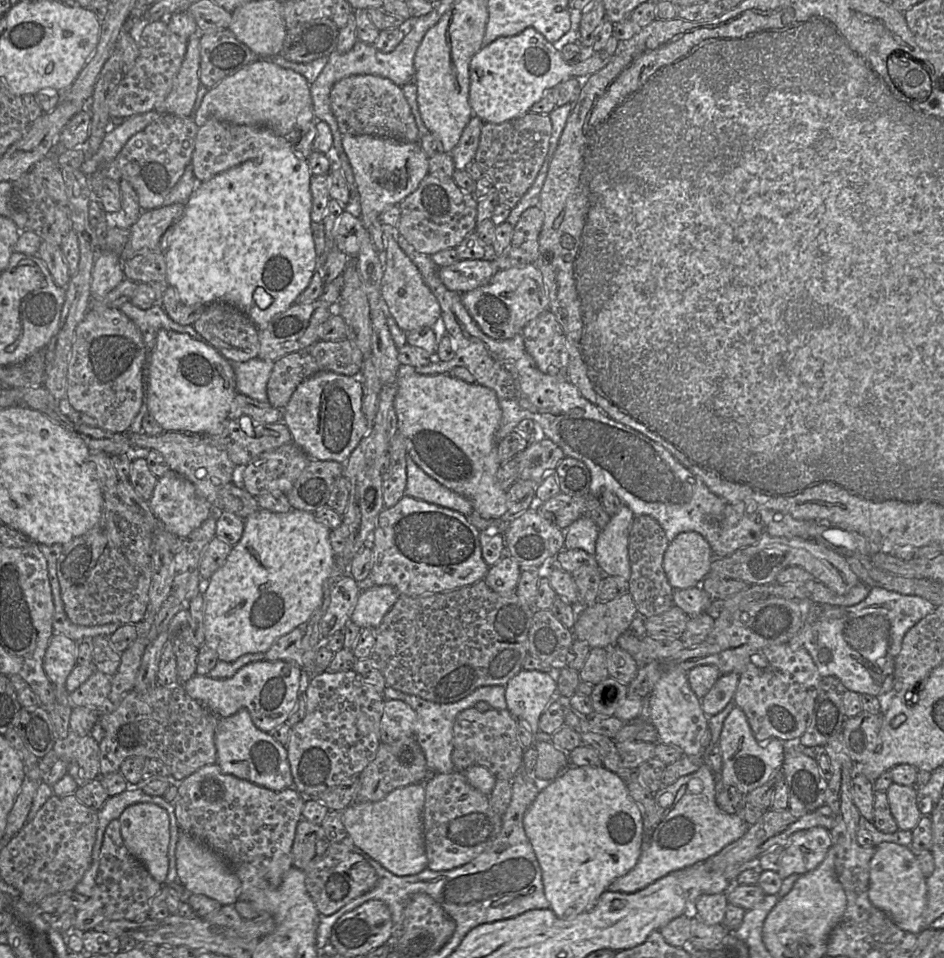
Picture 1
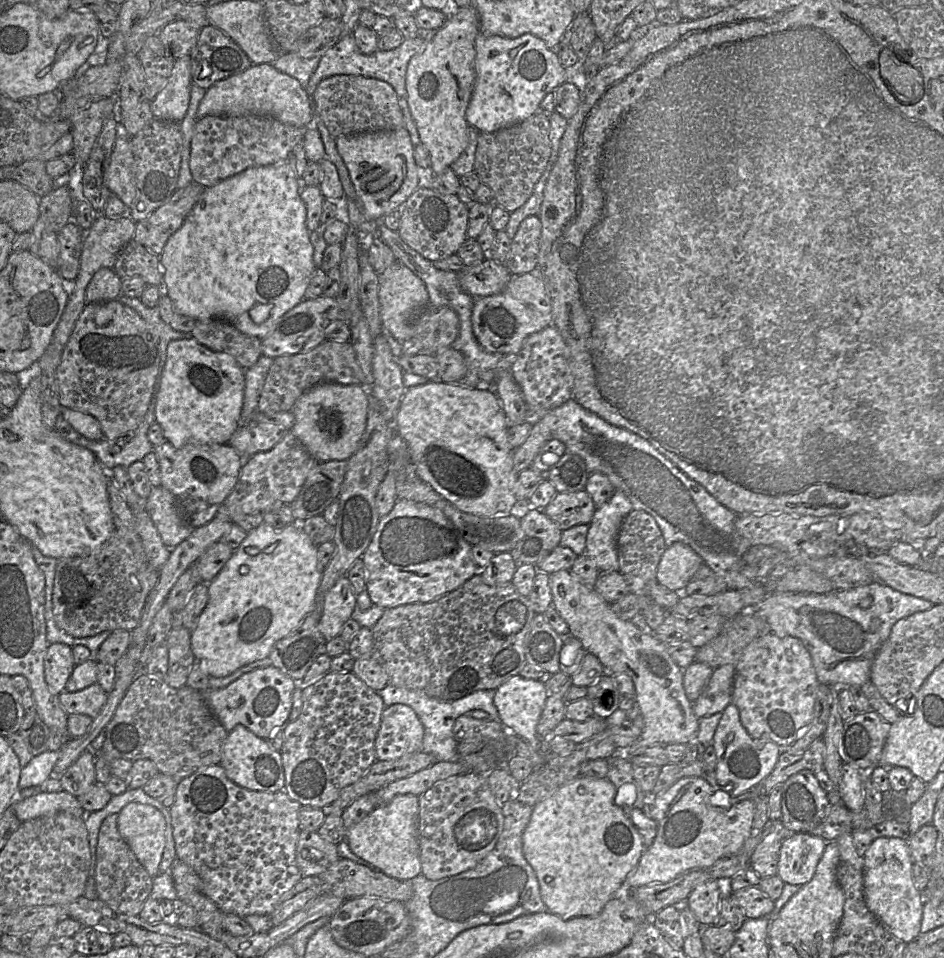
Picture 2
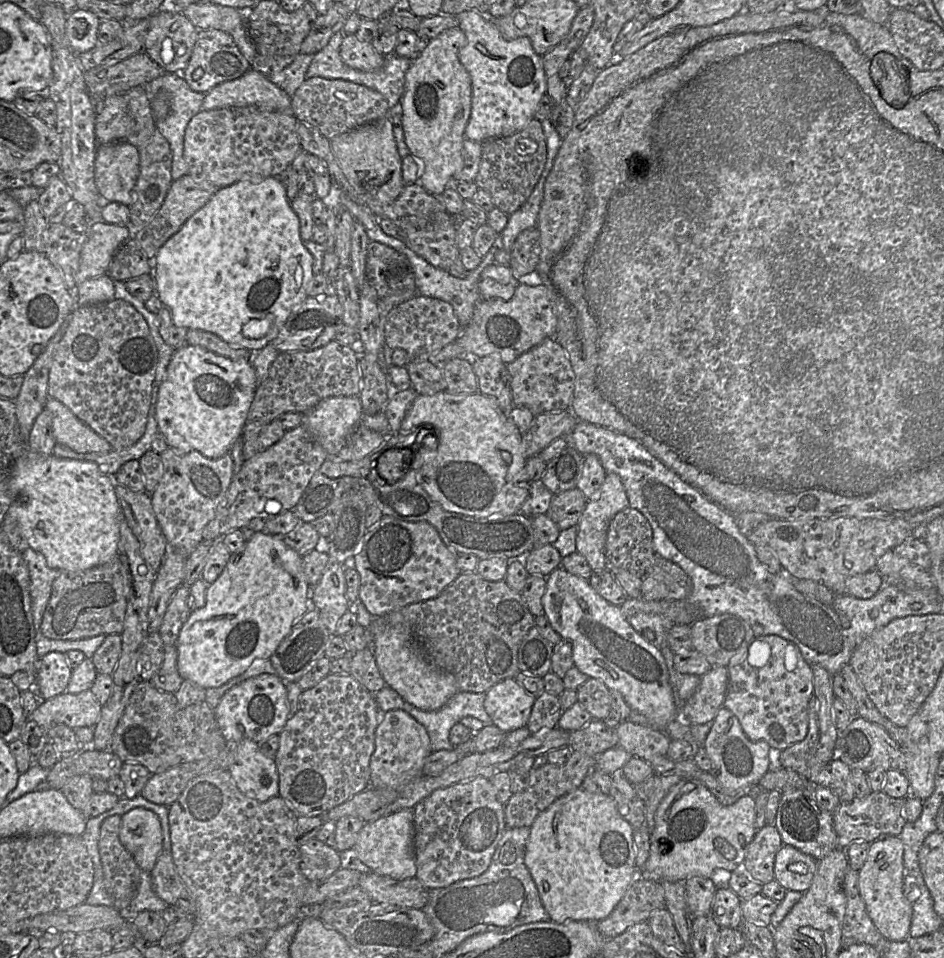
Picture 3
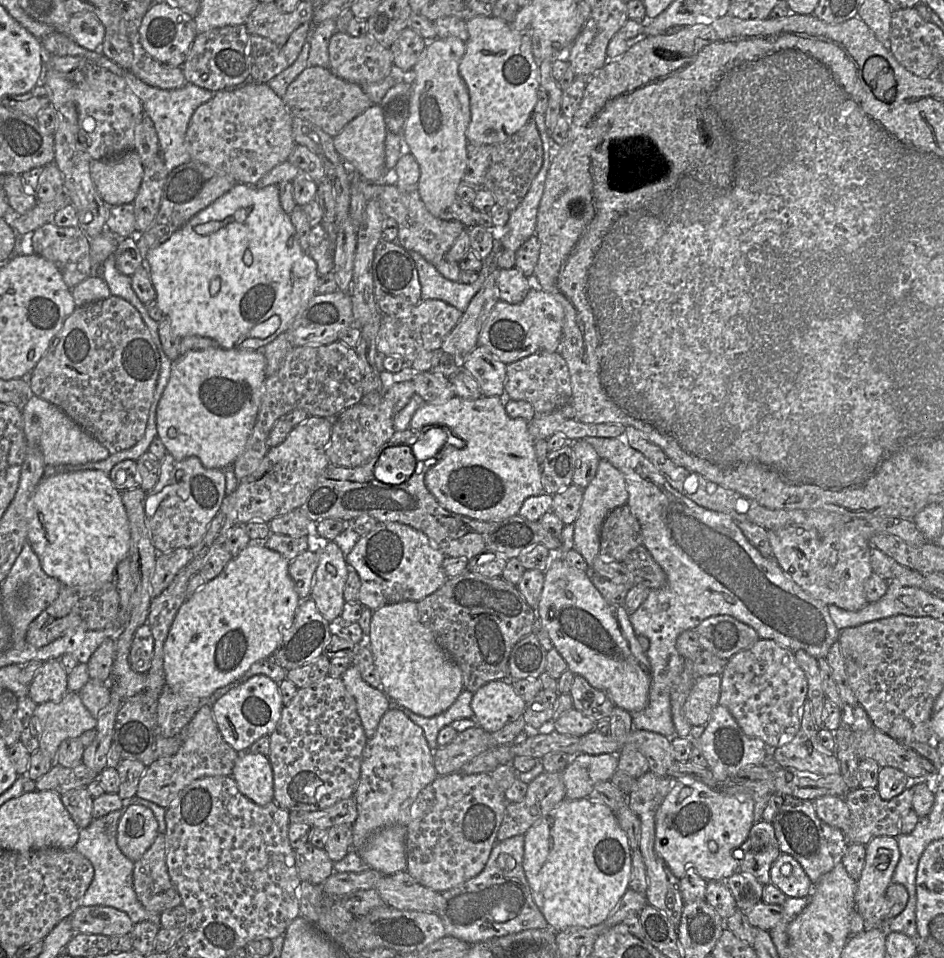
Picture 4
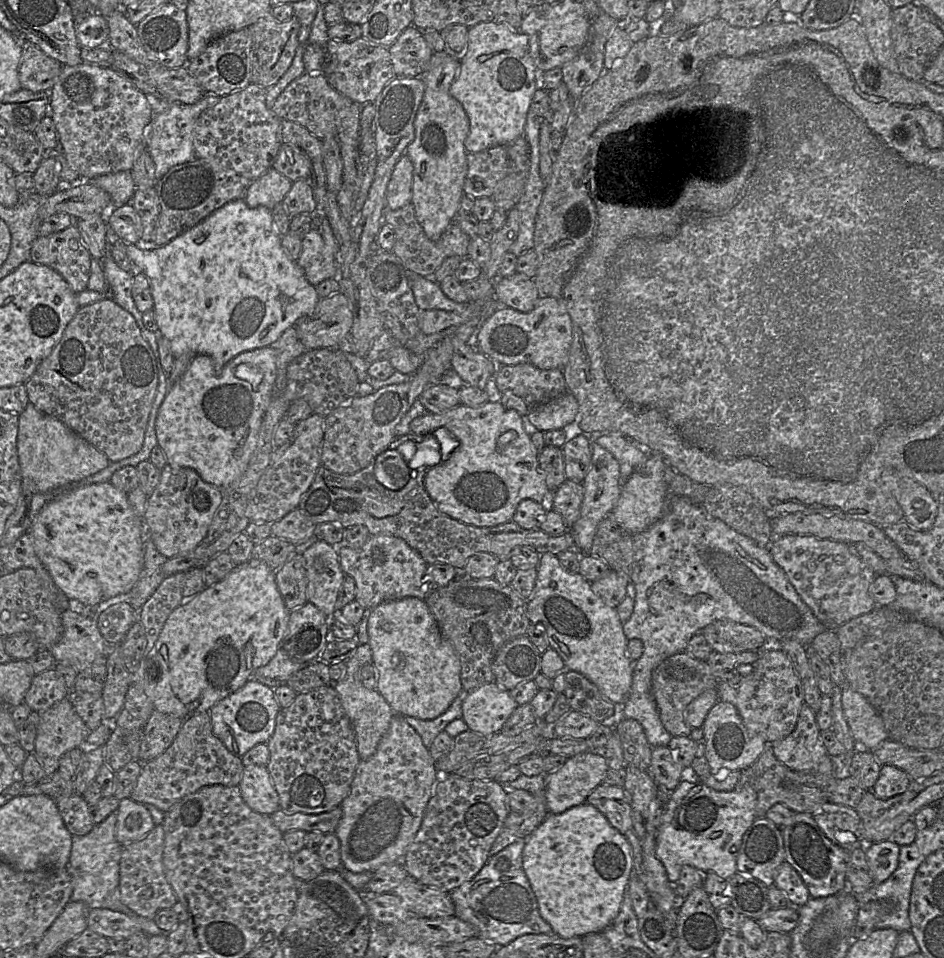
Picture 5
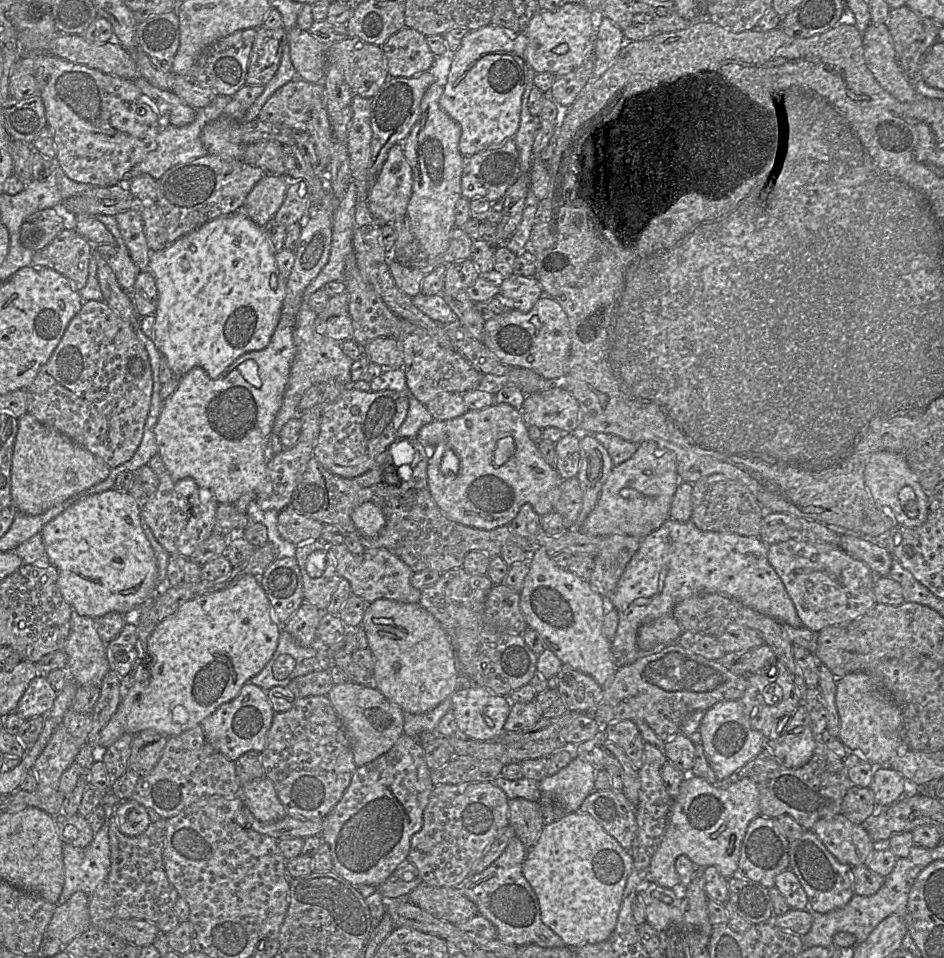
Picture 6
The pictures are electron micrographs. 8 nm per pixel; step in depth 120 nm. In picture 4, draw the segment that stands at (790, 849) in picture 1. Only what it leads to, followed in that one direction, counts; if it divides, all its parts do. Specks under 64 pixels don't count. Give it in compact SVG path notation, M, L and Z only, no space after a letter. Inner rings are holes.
M780 854L771 867L770 876L771 883L787 897L802 898L812 892L812 881L801 864L789 854Z

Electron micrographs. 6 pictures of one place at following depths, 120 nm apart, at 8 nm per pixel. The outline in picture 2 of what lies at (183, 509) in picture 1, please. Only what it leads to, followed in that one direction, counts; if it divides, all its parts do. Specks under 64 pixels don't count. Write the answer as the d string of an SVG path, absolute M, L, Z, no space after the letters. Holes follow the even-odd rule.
M160 485L152 488L146 510L168 548L175 548L194 530L182 517L175 496Z

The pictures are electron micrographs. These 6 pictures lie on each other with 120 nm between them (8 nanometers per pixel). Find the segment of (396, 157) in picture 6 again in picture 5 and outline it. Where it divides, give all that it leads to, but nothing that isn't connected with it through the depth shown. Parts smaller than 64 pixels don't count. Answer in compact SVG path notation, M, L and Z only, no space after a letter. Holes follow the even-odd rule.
M403 154L393 169L386 191L386 207L400 209L411 203L413 182L413 163Z

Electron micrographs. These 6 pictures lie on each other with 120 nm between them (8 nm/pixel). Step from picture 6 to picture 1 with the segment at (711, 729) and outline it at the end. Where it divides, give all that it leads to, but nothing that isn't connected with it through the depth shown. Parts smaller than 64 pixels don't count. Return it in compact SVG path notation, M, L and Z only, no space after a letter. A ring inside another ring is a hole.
M735 706L726 717L718 745L721 748L722 771L721 781L727 787L734 787L746 795L763 786L777 770L782 770L784 762L784 745L778 738L768 738L758 742L751 730L744 711Z

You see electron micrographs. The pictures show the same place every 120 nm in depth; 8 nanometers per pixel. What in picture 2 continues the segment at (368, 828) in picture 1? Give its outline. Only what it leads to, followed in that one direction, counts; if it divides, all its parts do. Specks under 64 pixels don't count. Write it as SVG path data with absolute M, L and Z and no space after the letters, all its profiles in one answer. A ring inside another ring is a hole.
M413 794L397 795L388 804L378 805L369 815L348 828L346 840L356 856L371 863L377 870L397 880L409 880L421 873L418 819L418 796Z

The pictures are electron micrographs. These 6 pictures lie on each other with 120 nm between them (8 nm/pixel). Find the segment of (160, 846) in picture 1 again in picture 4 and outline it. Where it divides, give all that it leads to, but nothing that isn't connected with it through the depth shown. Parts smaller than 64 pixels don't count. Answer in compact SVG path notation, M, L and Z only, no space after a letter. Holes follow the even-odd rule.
M132 804L120 818L117 828L117 845L131 861L138 861L158 835L158 822L152 810Z

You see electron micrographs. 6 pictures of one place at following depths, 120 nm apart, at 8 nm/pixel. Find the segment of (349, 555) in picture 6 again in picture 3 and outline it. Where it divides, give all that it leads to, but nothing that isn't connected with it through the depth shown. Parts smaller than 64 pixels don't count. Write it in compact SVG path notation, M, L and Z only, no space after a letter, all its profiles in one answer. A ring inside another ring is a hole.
M384 515L378 523L367 529L361 547L354 556L355 568L360 575L359 599L373 617L380 617L404 606L435 598L462 573L457 566L458 555L442 541L430 523Z

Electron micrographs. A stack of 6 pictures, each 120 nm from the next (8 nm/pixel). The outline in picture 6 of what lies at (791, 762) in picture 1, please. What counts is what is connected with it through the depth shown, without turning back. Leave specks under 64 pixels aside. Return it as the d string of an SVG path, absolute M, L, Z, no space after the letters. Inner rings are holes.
M805 830L799 837L789 841L789 860L789 869L795 873L807 893L809 909L827 913L846 905L855 894L852 867L839 862L813 830Z

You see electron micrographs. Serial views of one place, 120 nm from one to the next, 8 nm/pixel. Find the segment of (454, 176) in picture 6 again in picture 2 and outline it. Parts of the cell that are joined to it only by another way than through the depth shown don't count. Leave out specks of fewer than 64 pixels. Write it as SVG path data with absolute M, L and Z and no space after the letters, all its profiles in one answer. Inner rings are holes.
M473 6L461 7L456 13L448 17L425 49L416 54L409 62L406 71L406 99L418 130L421 144L429 152L430 169L435 174L441 174L450 167L465 150L468 137L468 123L466 110L470 102L475 83L475 39L479 31L479 15Z

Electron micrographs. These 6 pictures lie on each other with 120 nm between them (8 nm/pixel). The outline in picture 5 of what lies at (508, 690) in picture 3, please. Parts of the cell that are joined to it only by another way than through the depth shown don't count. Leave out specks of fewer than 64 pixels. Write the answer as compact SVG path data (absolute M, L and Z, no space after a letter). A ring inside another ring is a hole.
M495 682L468 692L462 703L462 718L468 729L481 735L499 733L518 704Z

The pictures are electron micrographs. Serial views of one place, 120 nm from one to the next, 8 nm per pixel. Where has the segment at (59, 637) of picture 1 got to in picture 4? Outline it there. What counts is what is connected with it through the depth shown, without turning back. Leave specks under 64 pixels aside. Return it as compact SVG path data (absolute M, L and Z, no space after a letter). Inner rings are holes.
M59 659L43 662L28 688L28 696L38 705L60 701L68 693L67 677Z

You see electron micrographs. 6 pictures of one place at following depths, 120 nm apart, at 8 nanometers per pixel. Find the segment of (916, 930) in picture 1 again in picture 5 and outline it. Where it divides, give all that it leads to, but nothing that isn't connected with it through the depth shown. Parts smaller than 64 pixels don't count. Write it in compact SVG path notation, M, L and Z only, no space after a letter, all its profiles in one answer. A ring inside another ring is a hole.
M892 839L867 844L865 854L874 884L887 880L896 870L900 846Z

